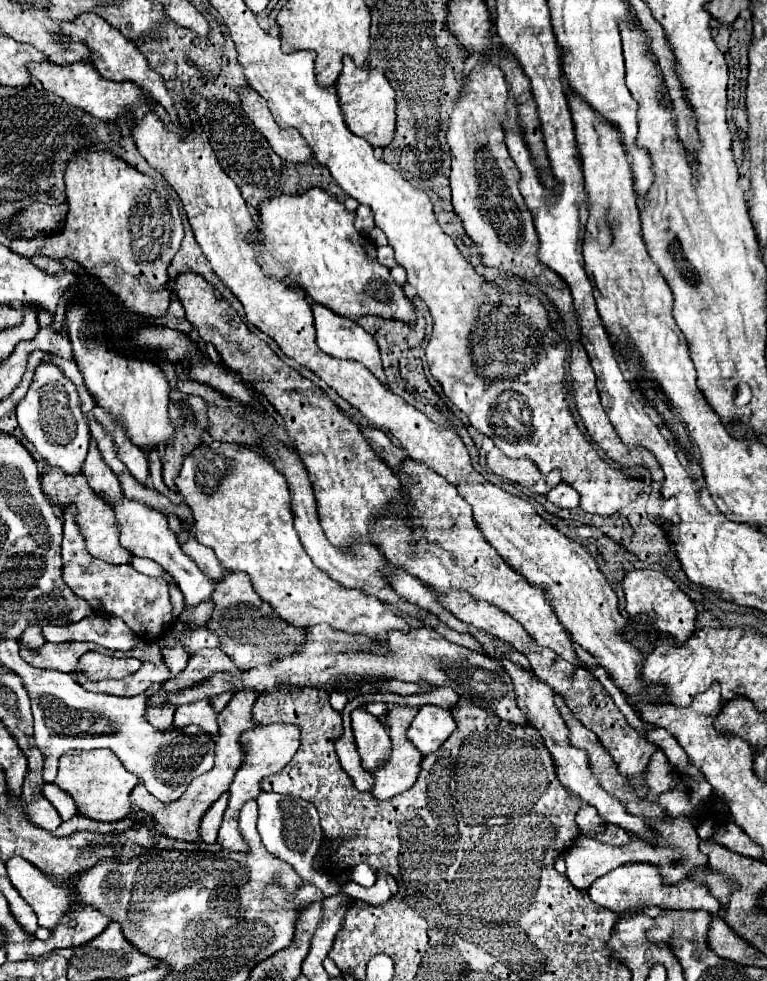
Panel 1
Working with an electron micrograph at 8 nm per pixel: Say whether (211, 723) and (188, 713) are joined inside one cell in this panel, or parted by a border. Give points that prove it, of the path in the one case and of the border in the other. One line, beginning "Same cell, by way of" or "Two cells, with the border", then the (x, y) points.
Same cell, by way of (199, 712)

